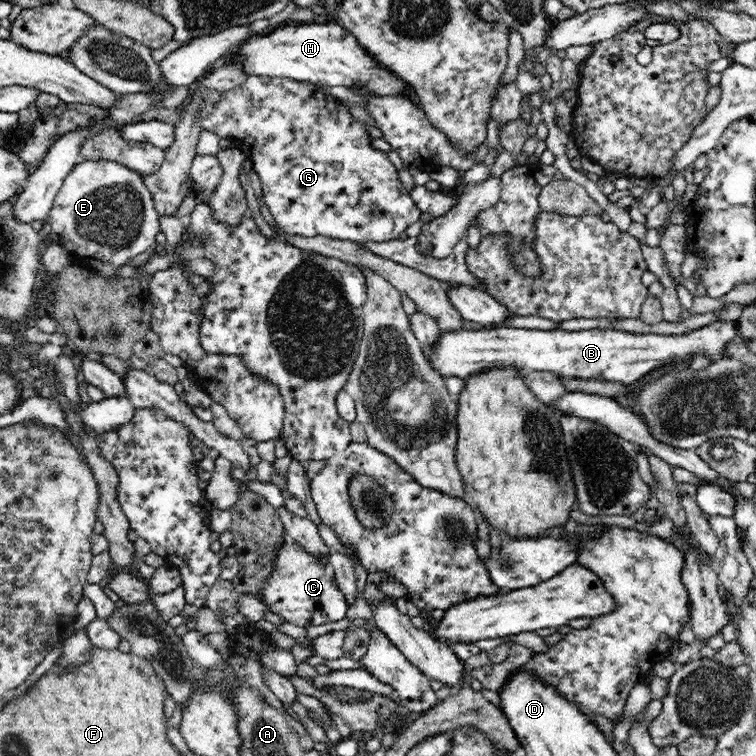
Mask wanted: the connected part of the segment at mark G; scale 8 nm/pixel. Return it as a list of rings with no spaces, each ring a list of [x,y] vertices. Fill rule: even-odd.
[[[250,75],[236,88],[221,93],[215,104],[206,100],[194,114],[200,128],[229,139],[251,161],[264,191],[265,204],[285,234],[306,239],[327,236],[359,245],[383,243],[398,239],[420,218],[421,210],[398,178],[388,153],[372,148],[370,134],[350,114],[350,108],[314,83]]]

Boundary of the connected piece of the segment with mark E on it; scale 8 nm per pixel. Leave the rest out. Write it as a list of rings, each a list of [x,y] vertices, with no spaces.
[[[111,160],[78,162],[70,170],[50,208],[48,220],[50,232],[68,253],[71,263],[99,272],[107,278],[114,278],[118,276],[120,266],[130,264],[130,258],[136,258],[150,246],[156,245],[156,234],[161,232],[159,213],[142,178],[143,175],[131,168]]]

